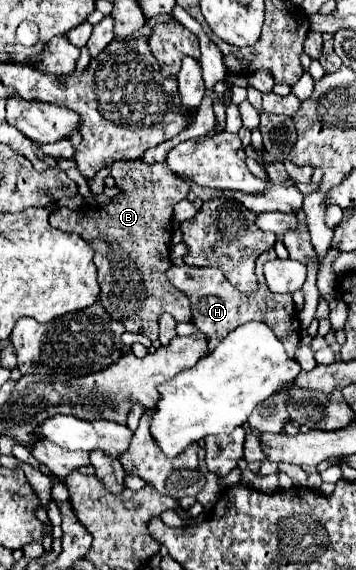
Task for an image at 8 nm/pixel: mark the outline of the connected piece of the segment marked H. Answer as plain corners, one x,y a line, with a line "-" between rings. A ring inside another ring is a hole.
171,265
169,271
167,271
167,279
171,281
173,287
177,287
179,291
183,291
189,297
193,321
195,321
197,329
207,335
209,351
213,351
219,345
219,341
229,331
235,331
243,323
247,323
247,321
263,321
283,341
285,351
289,355
295,353
295,349
299,345
301,323
299,323
299,317
295,319
295,307
293,307
295,303
293,303
291,295
275,295
275,293
271,293
269,287
265,285
265,281
261,281
261,285
259,285
259,289
255,293
245,295
241,291
235,291
235,287
231,287
231,283
227,283
227,279
219,271
219,267
211,269
211,267

